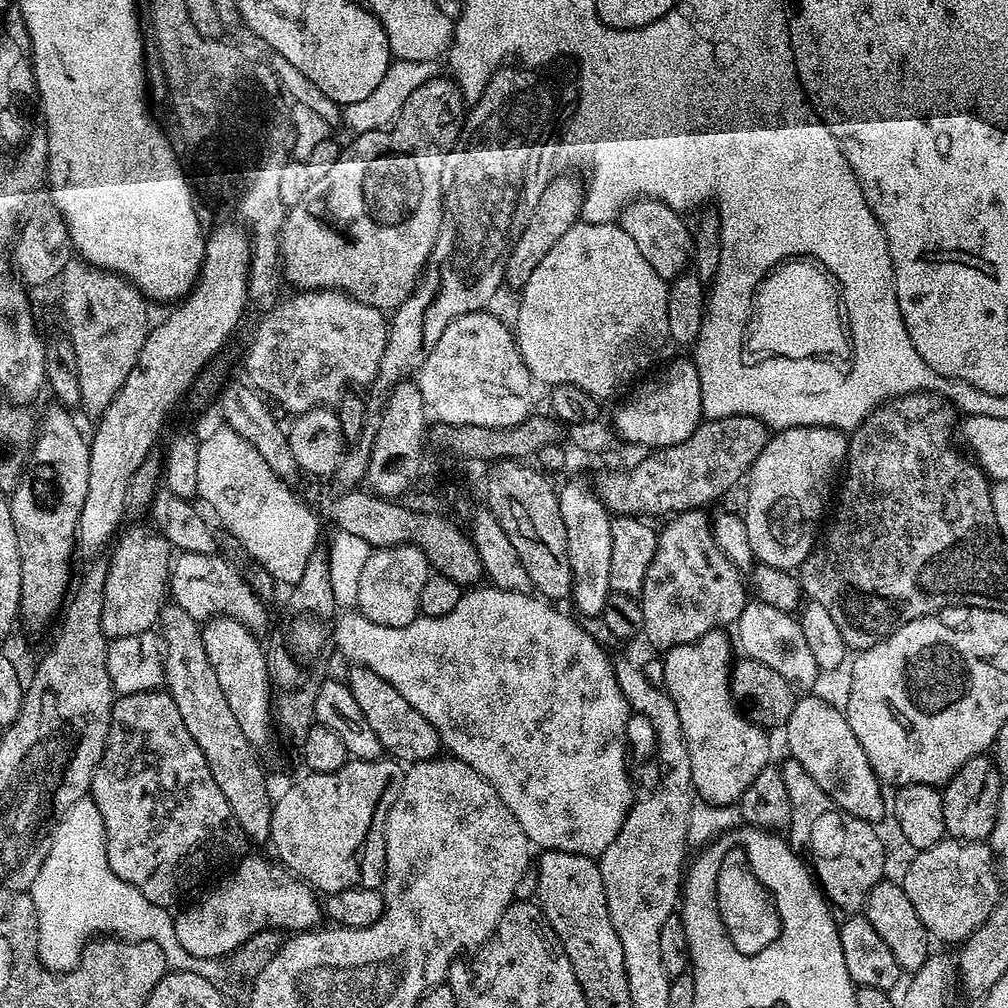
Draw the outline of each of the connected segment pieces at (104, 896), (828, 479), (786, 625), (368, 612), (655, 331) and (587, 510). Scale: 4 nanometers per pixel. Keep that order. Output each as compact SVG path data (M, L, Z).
M90 798L74 802L74 806L70 806L70 810L60 820L60 825L58 825L56 833L52 836L50 854L46 854L46 862L42 862L42 870L38 870L38 878L34 878L30 895L34 902L34 910L36 911L36 955L40 957L40 963L44 967L49 968L51 972L57 974L71 972L75 968L76 963L80 961L80 956L84 952L85 945L88 944L89 940L99 937L101 934L107 934L109 937L121 940L152 940L152 920L156 920L156 916L164 916L164 913L168 910L162 906L158 906L154 902L150 902L150 898L146 898L134 886L122 882L122 878L118 878L118 874L114 874L114 870L110 870L108 839L106 838L106 830L102 822L102 814L98 810L98 806Z
M822 426L782 428L769 435L762 454L758 454L746 477L749 510L759 514L763 508L772 508L772 504L784 508L784 492L796 492L796 496L804 496L804 492L831 493L836 471L839 468L841 471L848 459L848 441L841 429Z
M752 598L745 604L740 619L734 625L734 631L739 651L741 648L744 651L741 653L747 659L762 662L770 666L770 670L778 670L778 674L792 681L793 685L812 684L818 677L814 654L806 643L806 634L802 634L799 619L793 613L777 610L775 606L766 606L766 602Z
M396 544L392 548L377 548L366 558L358 586L358 611L370 622L391 628L404 628L420 615L422 588L430 575L426 554L414 544Z
M583 220L577 221L570 230L562 234L562 238L558 242L554 242L550 252L535 267L530 280L526 282L518 297L520 297L520 309L516 312L516 324L514 323L516 346L520 349L520 357L523 358L524 365L528 367L528 373L532 375L533 381L540 383L541 380L542 383L548 384L547 386L573 384L575 388L580 388L586 394L595 396L597 401L604 402L607 396L622 391L631 380L637 379L636 381L639 381L645 375L643 372L655 362L656 355L663 350L664 344L669 343L668 284L655 272L654 267L650 266L647 258L642 256L634 238L631 238L624 228L614 222L586 223Z
M568 480L559 485L562 522L566 526L568 557L572 571L571 603L576 603L579 615L599 617L606 606L610 586L610 526L613 517L608 507L600 501L596 489L584 480Z

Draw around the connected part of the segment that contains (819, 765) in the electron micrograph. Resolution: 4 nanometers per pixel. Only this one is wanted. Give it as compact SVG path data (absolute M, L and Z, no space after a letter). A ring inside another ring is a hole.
M801 695L788 719L787 732L788 748L792 751L789 752L791 759L797 760L806 769L806 774L810 774L810 778L814 778L814 782L818 782L818 786L822 786L822 790L830 794L830 798L839 808L854 814L854 818L862 818L869 822L882 819L884 812L886 816L886 796L884 800L883 790L885 789L882 787L882 781L870 766L866 758L866 750L862 750L854 730L850 730L847 715L841 709L839 712L834 705L827 704L826 701L819 700L816 696Z

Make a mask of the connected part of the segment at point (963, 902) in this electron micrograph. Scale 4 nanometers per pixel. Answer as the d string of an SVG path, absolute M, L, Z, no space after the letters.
M945 838L934 846L919 849L913 856L916 857L909 862L908 869L902 877L906 898L910 898L910 903L914 905L914 910L918 913L918 918L922 918L922 926L933 941L945 940L948 944L959 945L986 922L996 905L1002 900L1002 895L1000 895L1002 881L992 855L991 843L982 840Z

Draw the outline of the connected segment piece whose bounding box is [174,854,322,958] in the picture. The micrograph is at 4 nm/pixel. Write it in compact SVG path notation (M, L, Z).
M245 855L220 882L215 881L194 904L175 915L175 932L180 945L193 956L224 958L231 955L242 942L248 941L262 929L274 928L284 932L309 931L322 920L322 904L315 891L293 876L277 861L260 856Z

